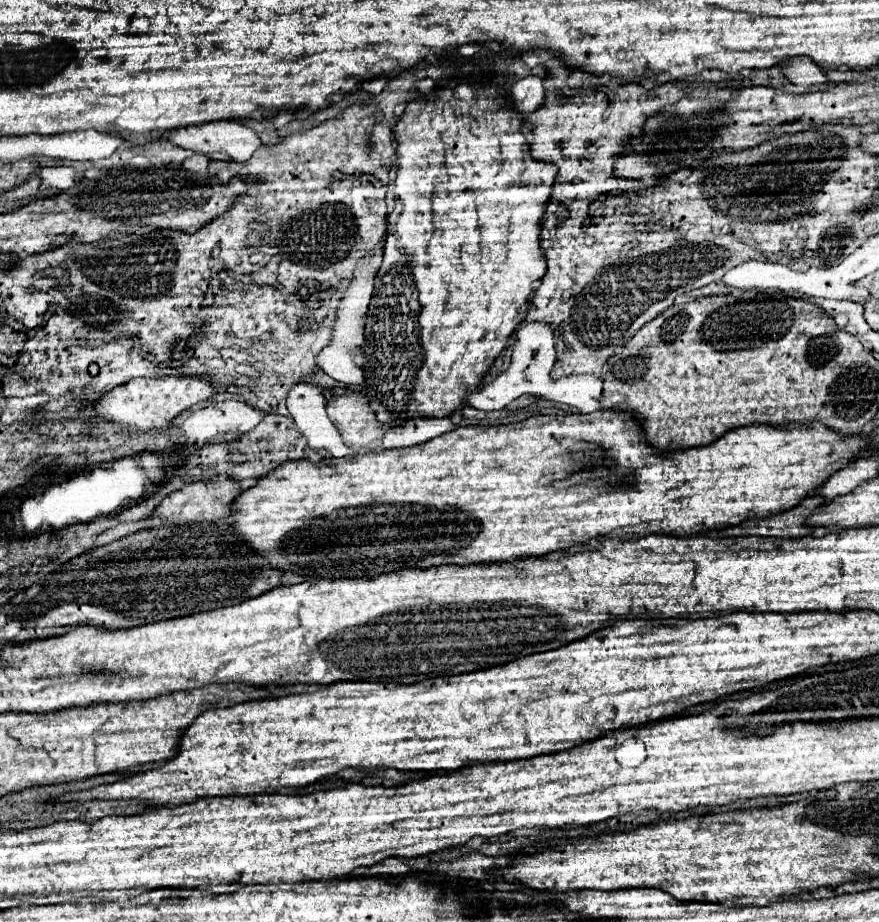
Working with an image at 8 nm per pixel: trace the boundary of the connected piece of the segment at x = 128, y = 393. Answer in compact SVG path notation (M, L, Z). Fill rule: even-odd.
M166 376L166 378L154 378L154 380L136 378L136 380L130 380L124 386L114 388L112 392L104 394L104 398L94 404L94 410L100 416L104 416L106 420L110 420L114 424L120 424L122 428L136 426L138 430L148 432L152 428L158 428L158 430L168 428L168 424L182 410L186 410L186 408L190 408L190 406L194 406L202 400L208 400L212 396L214 396L212 384L208 384L202 378L192 378L192 376L186 376L186 378Z

